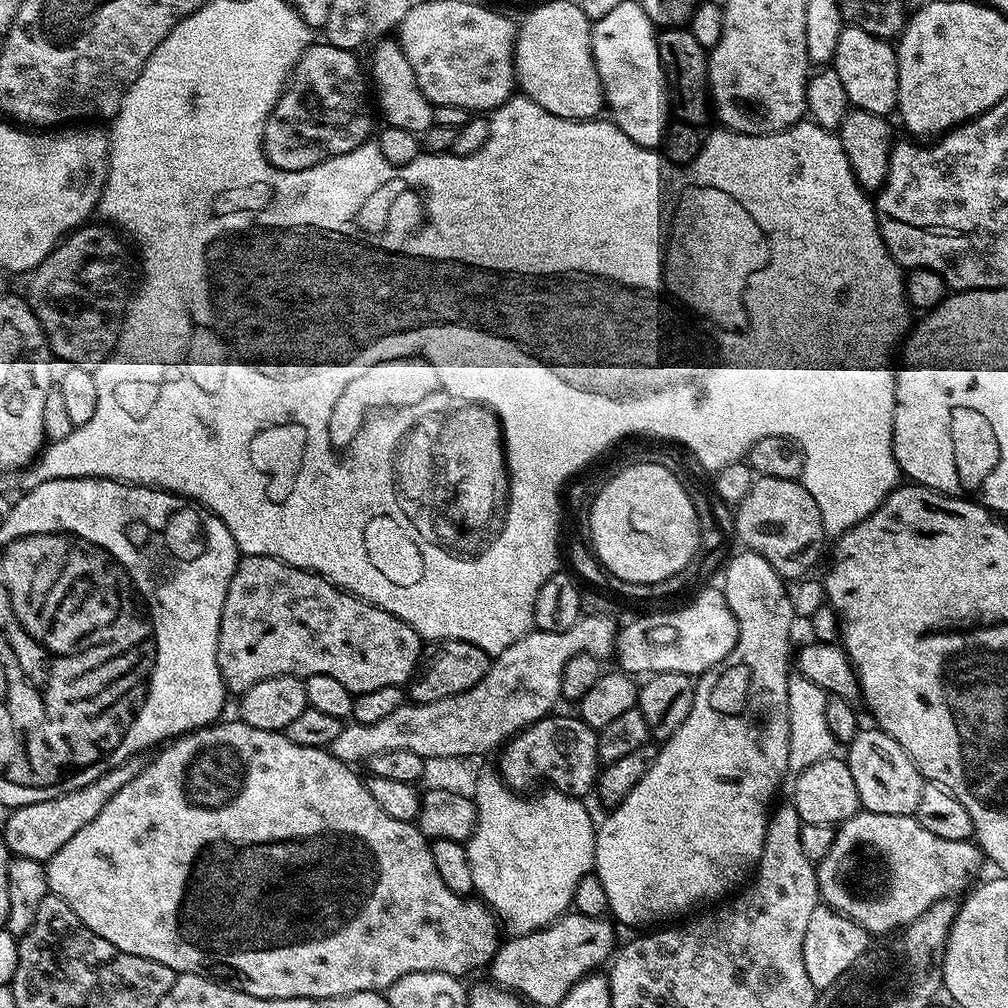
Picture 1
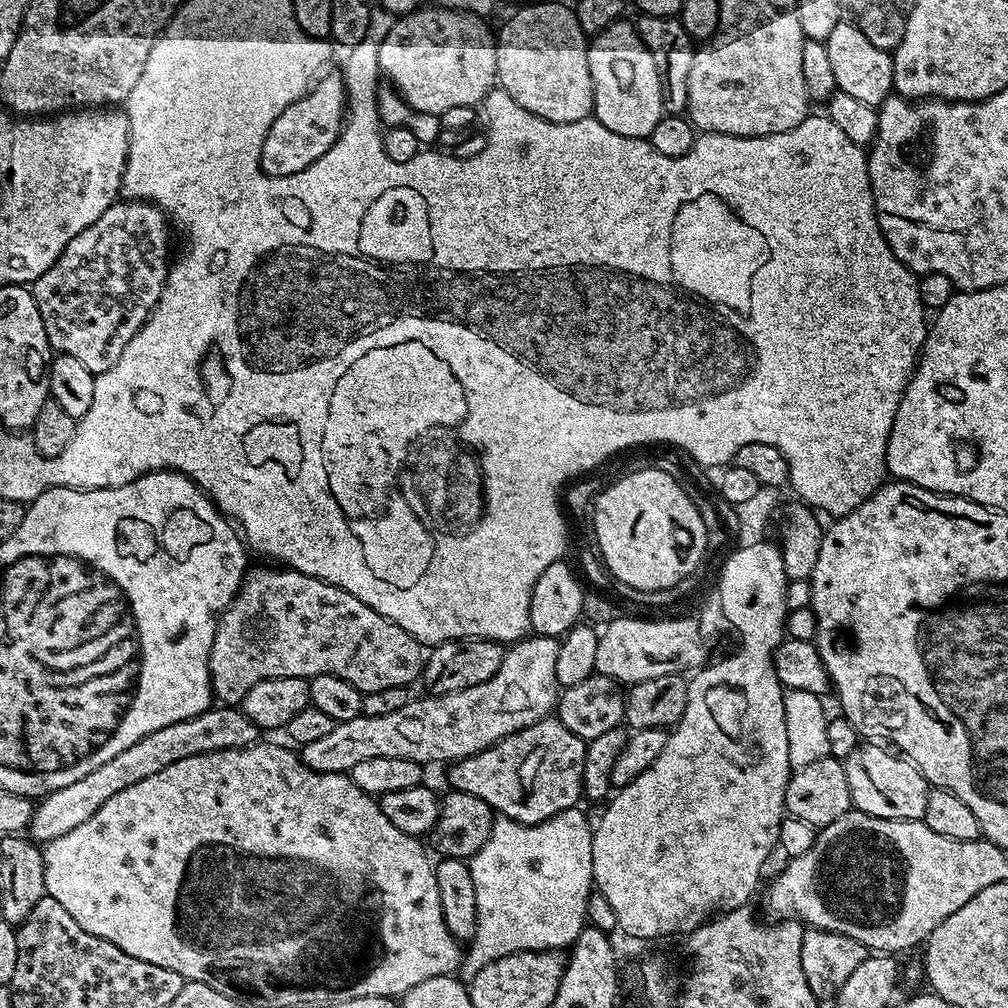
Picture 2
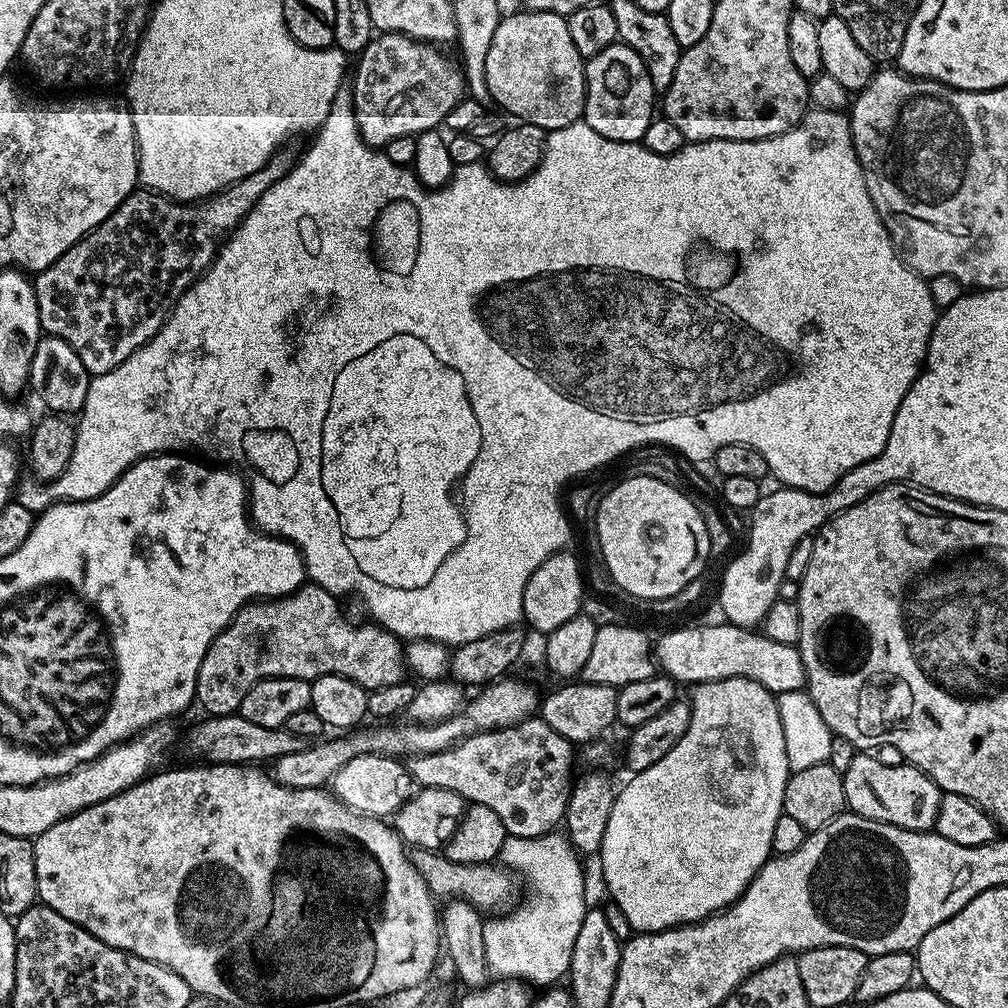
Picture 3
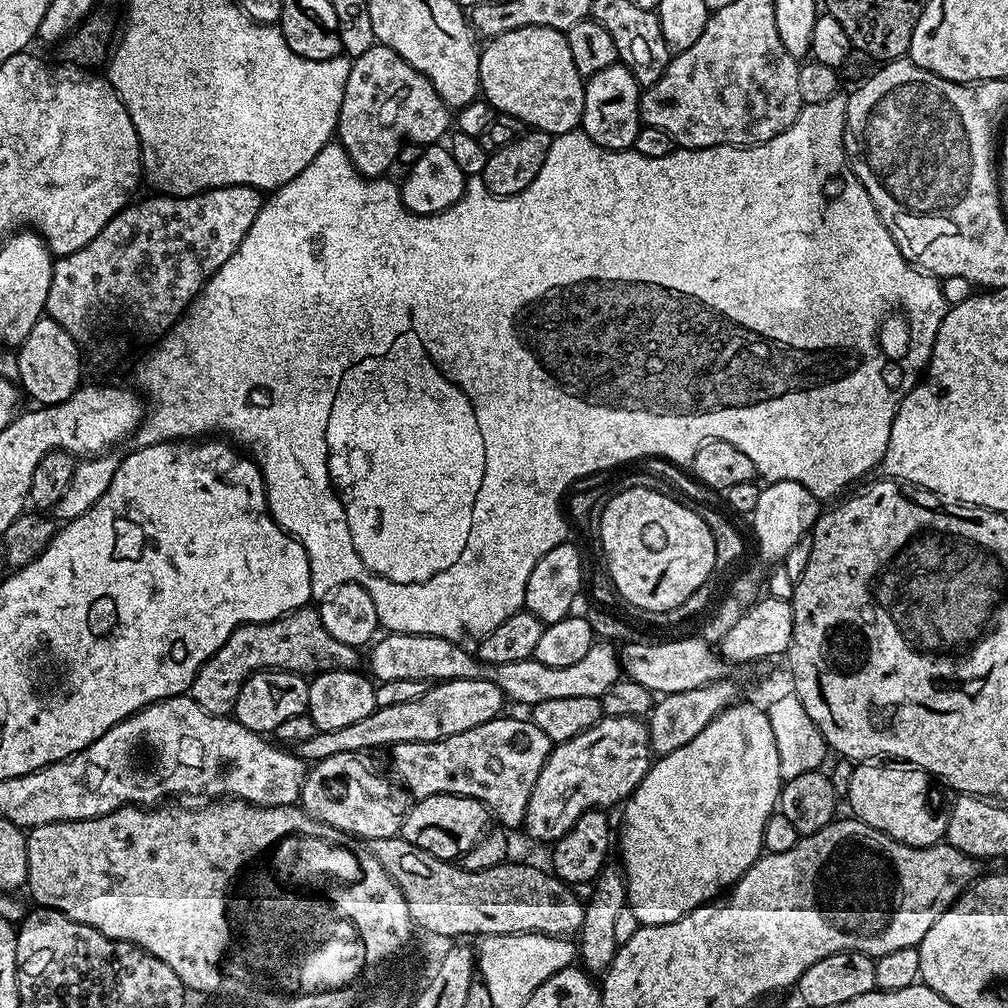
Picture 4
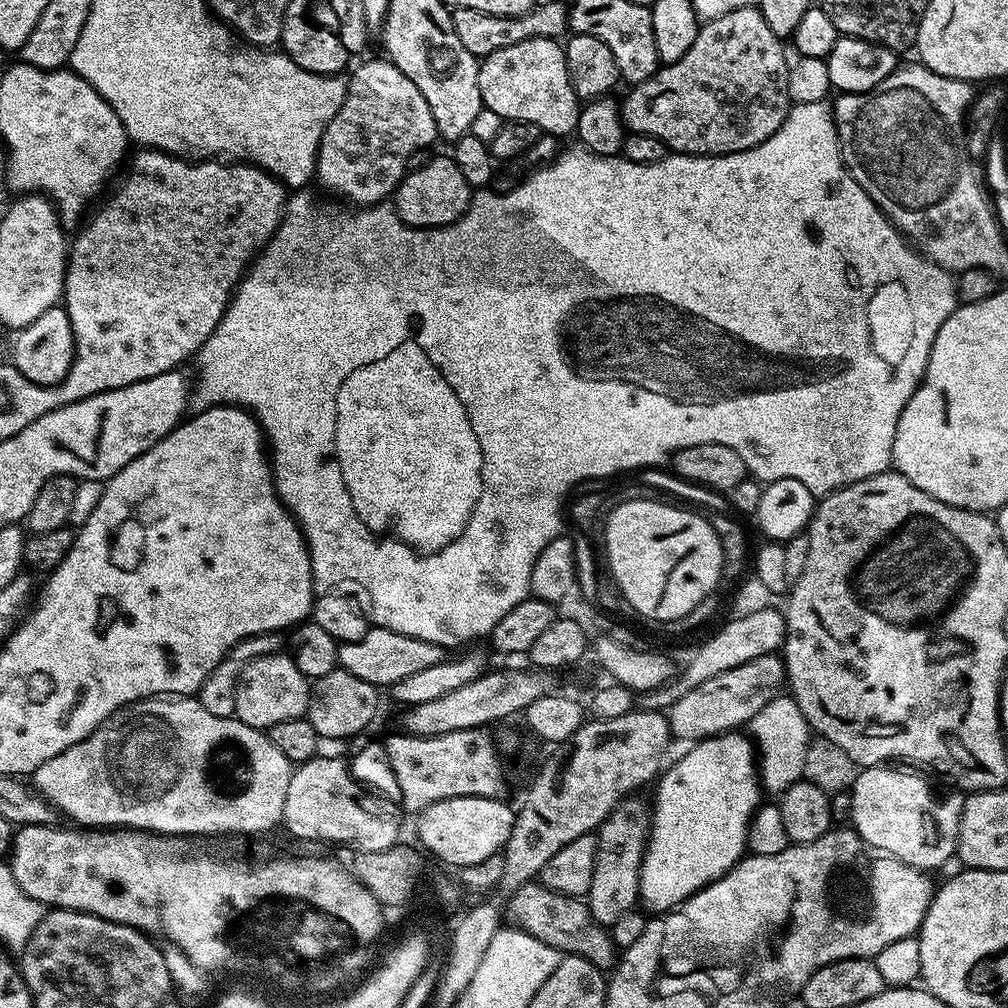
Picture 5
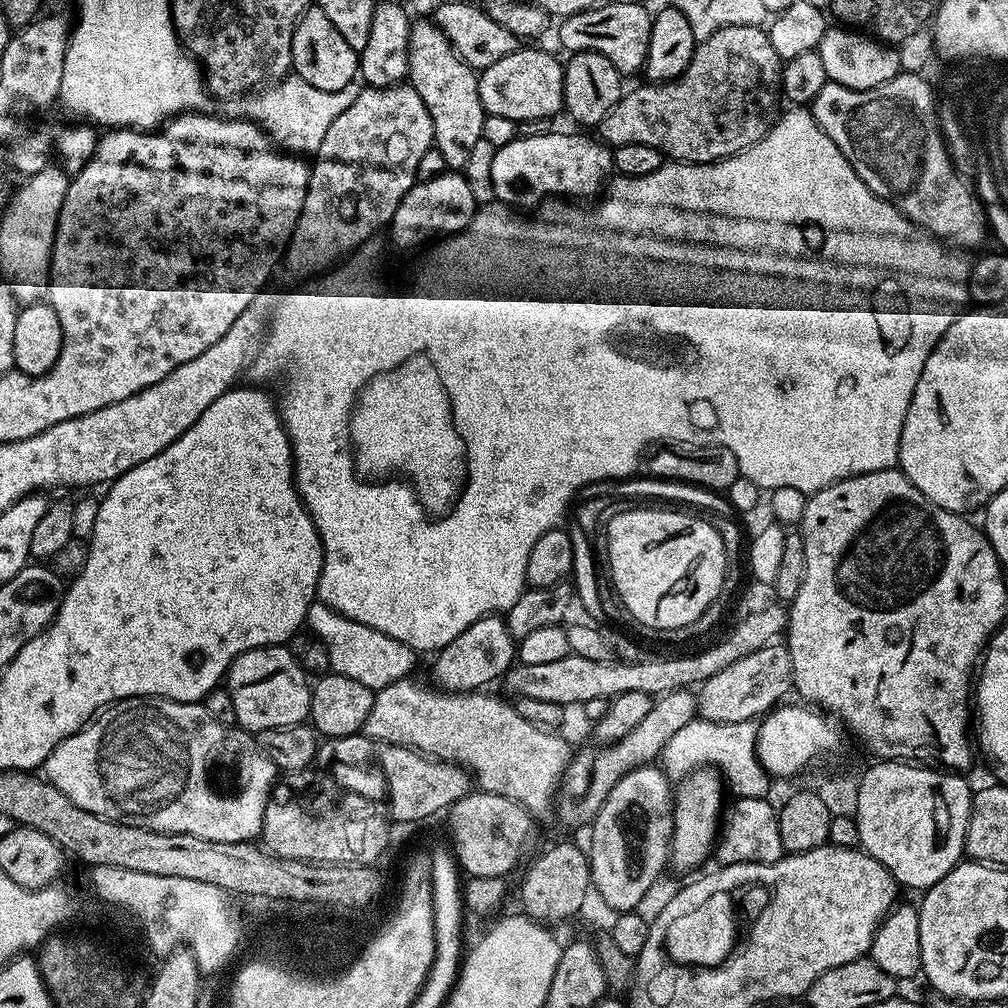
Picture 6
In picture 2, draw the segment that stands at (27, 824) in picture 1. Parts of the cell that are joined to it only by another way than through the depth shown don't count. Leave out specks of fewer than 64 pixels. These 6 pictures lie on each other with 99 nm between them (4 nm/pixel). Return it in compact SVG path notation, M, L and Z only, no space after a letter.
M213 706L194 718L174 722L174 726L162 726L162 730L146 734L146 738L134 742L134 746L126 746L122 754L114 754L114 758L110 758L110 762L105 762L103 766L98 766L98 770L86 772L82 778L70 782L70 786L51 789L33 807L26 829L27 835L41 846L49 844L54 838L62 838L62 834L70 834L70 830L82 826L86 818L98 814L101 806L110 802L114 794L126 790L126 786L134 786L134 782L142 782L142 778L150 778L150 774L158 774L158 770L174 766L174 762L181 758L194 758L194 754L210 754L218 750L245 748L257 743L261 736L262 729L250 722L244 711L236 706Z

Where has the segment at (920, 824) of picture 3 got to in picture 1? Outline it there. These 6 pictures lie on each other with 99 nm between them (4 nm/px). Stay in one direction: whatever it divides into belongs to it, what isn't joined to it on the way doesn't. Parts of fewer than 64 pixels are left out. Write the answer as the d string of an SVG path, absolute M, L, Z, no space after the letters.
M869 726L868 729L865 727L858 731L846 750L850 774L854 774L854 786L858 786L858 798L863 811L895 816L915 813L922 777L906 750L902 750L894 738L875 726Z

